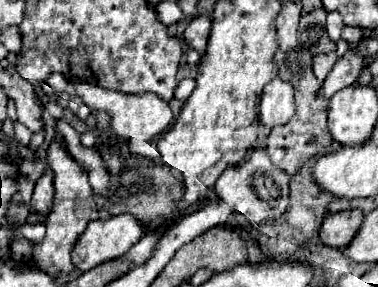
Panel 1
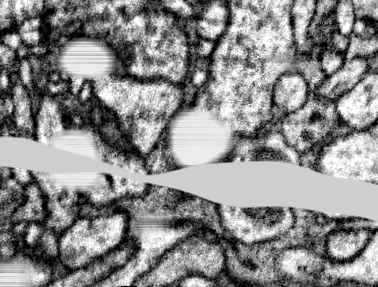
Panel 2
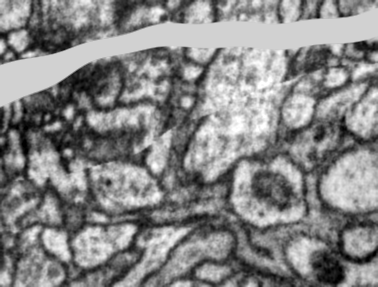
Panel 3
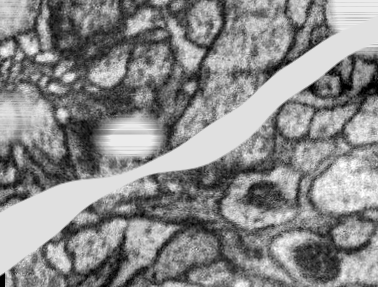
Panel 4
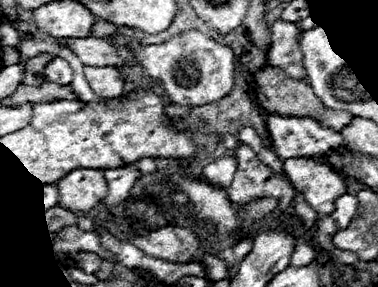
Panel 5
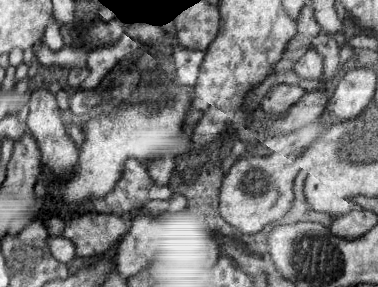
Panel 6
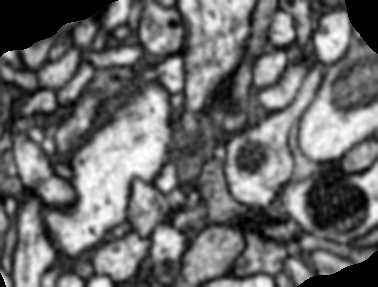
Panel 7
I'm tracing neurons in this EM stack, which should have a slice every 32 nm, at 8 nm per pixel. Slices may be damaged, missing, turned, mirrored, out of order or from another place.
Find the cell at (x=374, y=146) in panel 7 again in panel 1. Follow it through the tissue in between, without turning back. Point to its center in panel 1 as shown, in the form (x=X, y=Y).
(x=339, y=228)

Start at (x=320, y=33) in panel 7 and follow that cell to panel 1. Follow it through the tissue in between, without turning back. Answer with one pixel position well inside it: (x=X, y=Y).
(x=354, y=113)

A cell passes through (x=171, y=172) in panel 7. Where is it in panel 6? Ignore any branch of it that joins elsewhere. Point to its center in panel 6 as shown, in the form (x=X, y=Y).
(x=161, y=171)

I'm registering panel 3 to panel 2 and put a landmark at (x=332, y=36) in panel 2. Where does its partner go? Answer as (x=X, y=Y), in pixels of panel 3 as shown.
(x=323, y=57)

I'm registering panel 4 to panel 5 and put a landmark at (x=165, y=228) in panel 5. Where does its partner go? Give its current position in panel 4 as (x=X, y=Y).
(x=125, y=71)

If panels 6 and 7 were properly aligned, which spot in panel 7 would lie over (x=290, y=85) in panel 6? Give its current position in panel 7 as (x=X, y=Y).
(x=272, y=54)

